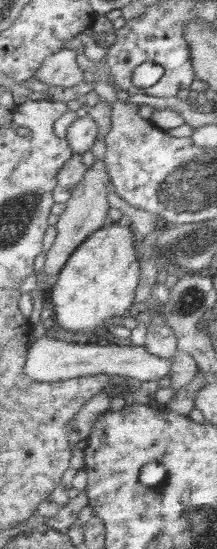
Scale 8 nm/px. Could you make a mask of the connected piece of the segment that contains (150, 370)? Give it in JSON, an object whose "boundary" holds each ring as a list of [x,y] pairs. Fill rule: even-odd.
{"boundary":[[[42,336],[33,342],[28,351],[26,374],[36,382],[54,382],[76,377],[88,377],[101,373],[111,376],[133,377],[140,381],[157,381],[170,375],[171,358],[162,358],[151,353],[144,345],[136,346],[128,342],[97,345],[57,340]]]}

